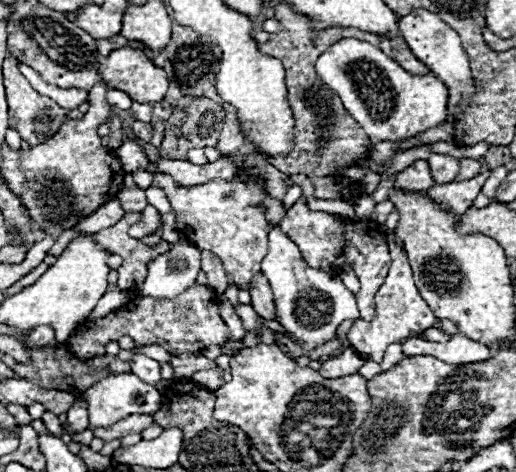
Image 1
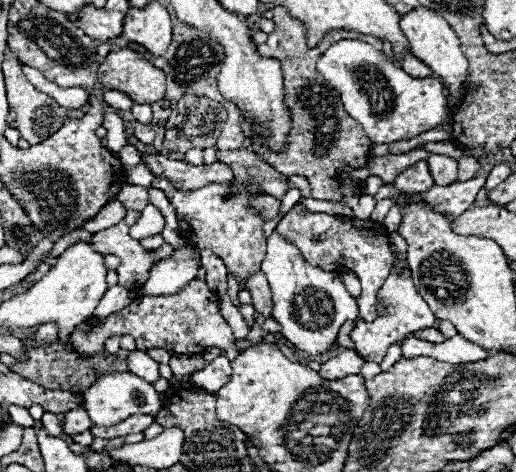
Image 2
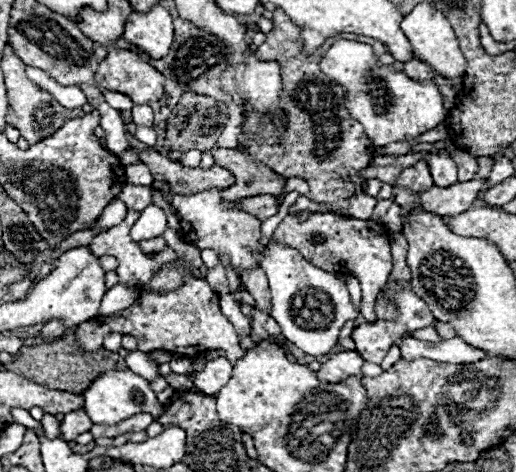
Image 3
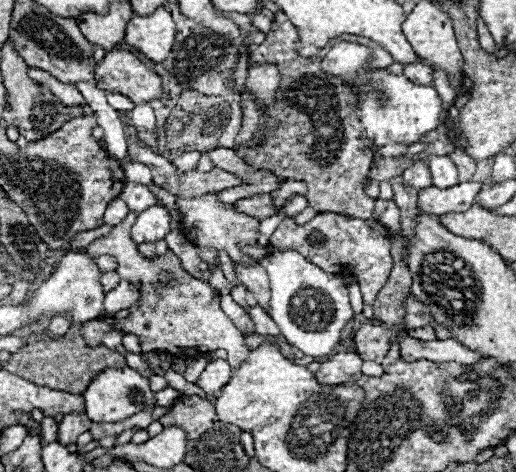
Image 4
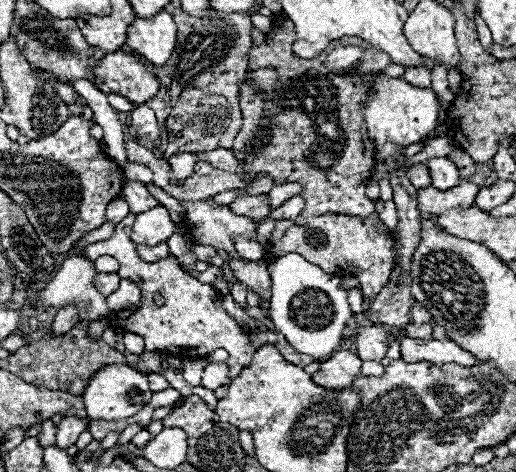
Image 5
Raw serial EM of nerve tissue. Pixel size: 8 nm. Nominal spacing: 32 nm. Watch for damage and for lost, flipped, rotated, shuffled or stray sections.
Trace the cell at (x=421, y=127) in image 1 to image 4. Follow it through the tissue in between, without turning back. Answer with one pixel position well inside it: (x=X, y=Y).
(x=395, y=111)

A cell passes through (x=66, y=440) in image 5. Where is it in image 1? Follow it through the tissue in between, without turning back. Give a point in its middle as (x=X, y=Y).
(x=78, y=419)

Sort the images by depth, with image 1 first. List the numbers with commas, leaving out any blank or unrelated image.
1, 2, 3, 4, 5

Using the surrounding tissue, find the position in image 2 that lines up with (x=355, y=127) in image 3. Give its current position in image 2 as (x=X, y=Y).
(x=355, y=127)

